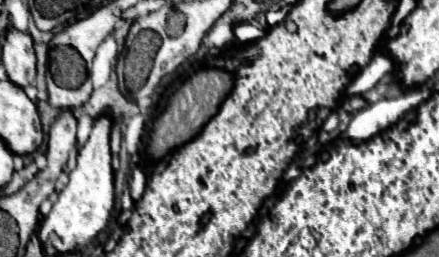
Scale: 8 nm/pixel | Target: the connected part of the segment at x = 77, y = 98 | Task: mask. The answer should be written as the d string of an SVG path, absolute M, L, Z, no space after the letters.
M90 82L82 84L80 88L76 90L52 90L48 88L48 94L50 94L50 104L60 108L60 110L70 110L70 108L76 108L76 106L82 106L88 96L92 92L92 86Z

